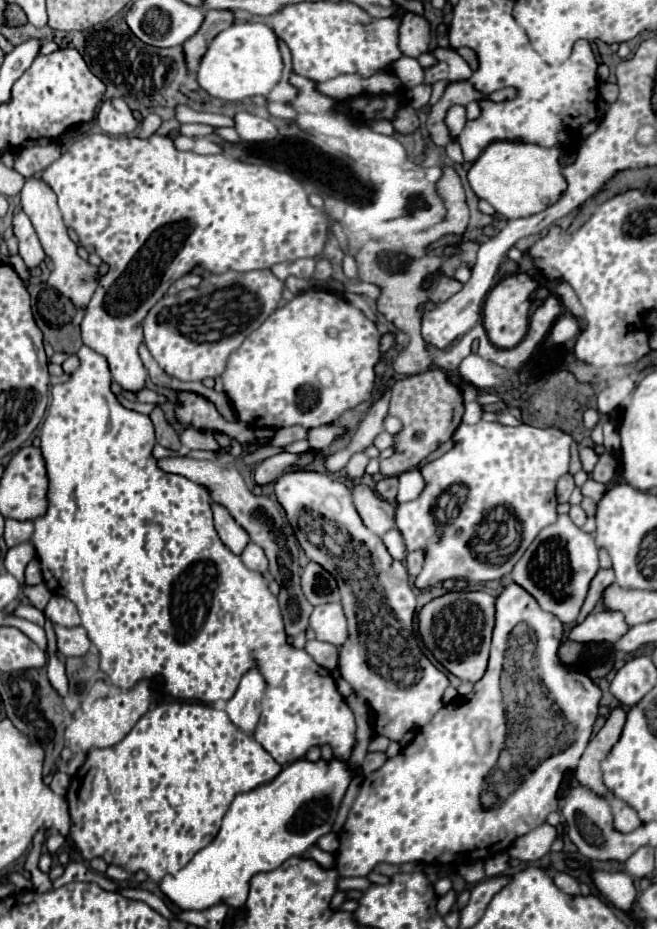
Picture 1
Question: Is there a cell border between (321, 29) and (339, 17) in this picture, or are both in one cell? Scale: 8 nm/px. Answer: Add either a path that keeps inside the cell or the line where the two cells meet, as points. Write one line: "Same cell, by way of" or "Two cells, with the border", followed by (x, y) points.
Same cell, by way of (319, 24), (326, 10)

